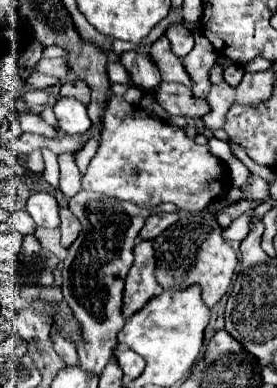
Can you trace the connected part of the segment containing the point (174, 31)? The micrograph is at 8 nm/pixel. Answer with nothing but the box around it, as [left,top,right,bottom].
[165,25,193,59]

